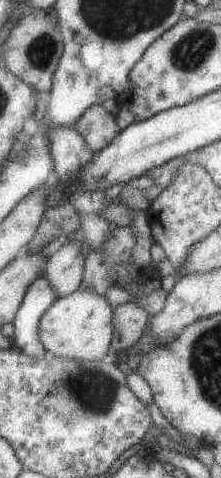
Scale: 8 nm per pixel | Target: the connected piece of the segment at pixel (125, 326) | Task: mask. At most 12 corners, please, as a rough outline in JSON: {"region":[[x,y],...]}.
{"region":[[136,303],[117,305],[113,351],[137,346],[150,315]]}

